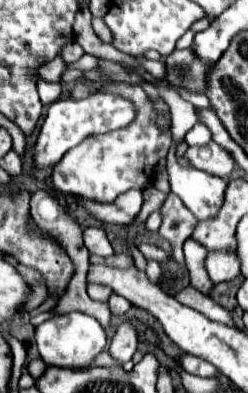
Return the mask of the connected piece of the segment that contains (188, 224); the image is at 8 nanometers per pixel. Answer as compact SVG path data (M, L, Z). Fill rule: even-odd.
M169 193L167 201L161 207L163 211L163 223L159 227L159 235L165 237L173 247L173 259L185 267L183 257L183 243L191 237L197 219L195 215L181 203L181 199L173 193Z

